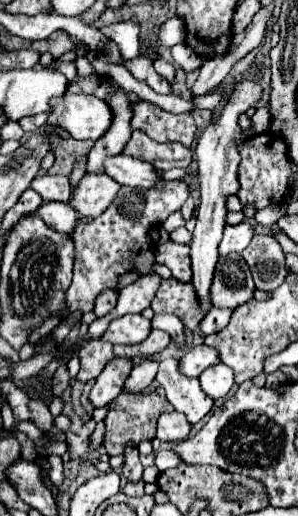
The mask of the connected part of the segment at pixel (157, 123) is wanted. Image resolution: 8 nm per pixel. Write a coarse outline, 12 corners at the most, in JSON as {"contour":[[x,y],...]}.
{"contour":[[151,102],[133,104],[133,130],[155,142],[191,146],[191,112],[167,114]]}

